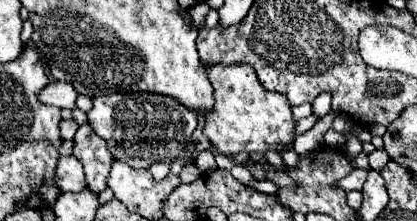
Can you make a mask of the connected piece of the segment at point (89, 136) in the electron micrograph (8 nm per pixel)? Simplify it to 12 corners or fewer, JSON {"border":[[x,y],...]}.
{"border":[[80,126],[72,152],[86,188],[106,188],[112,154],[102,138]]}

